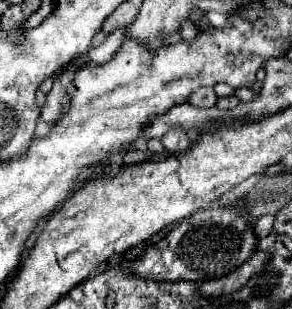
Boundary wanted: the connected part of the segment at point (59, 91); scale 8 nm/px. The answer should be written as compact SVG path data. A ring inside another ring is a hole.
M61 71L57 77L55 77L55 83L53 83L53 89L51 93L47 93L47 101L41 109L41 119L47 121L47 123L53 123L59 113L63 111L63 103L65 101L65 95L67 95L67 87L73 79L73 71Z

